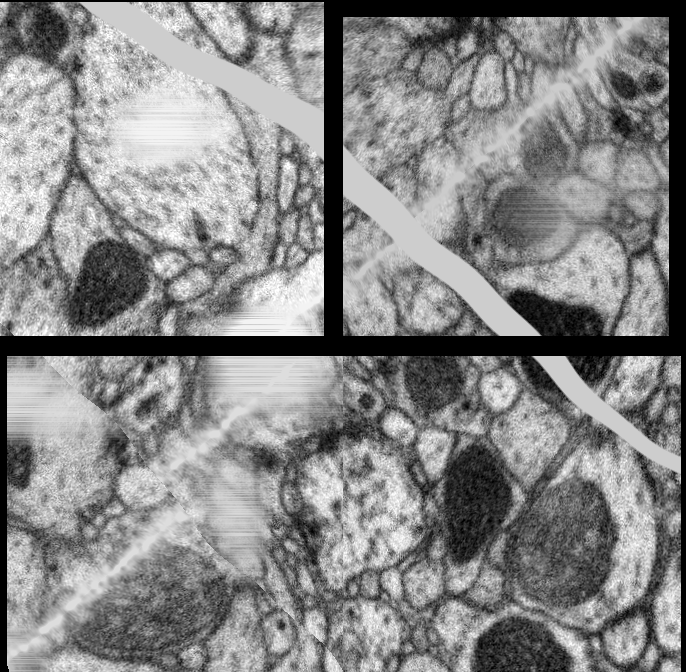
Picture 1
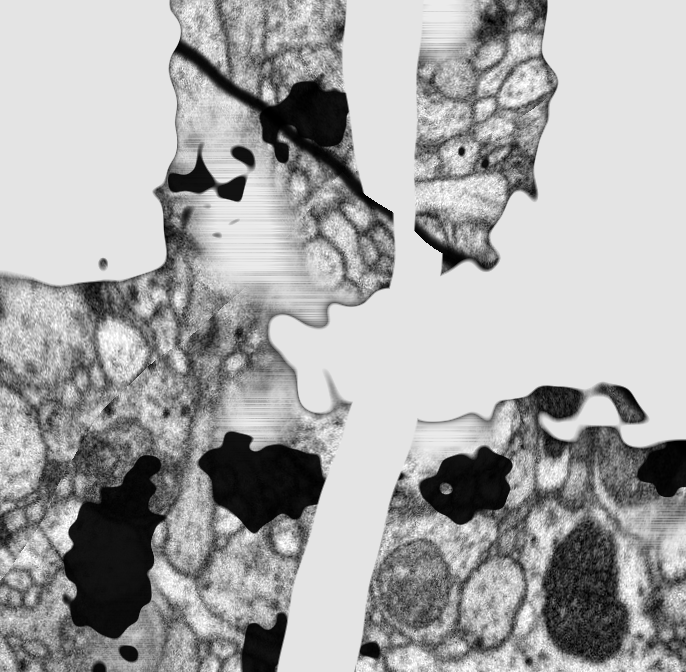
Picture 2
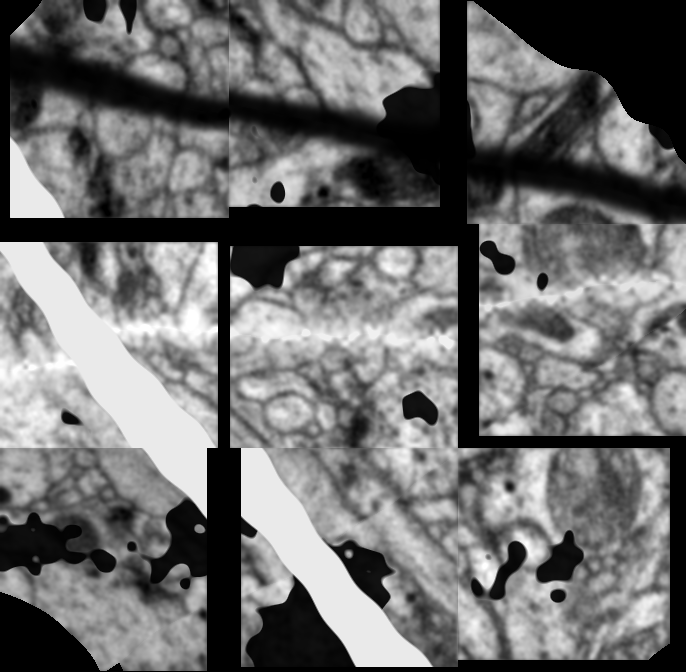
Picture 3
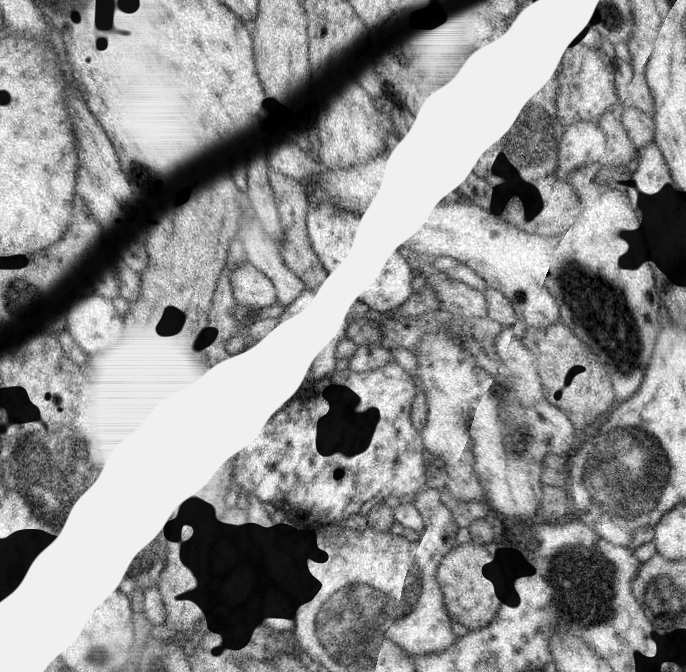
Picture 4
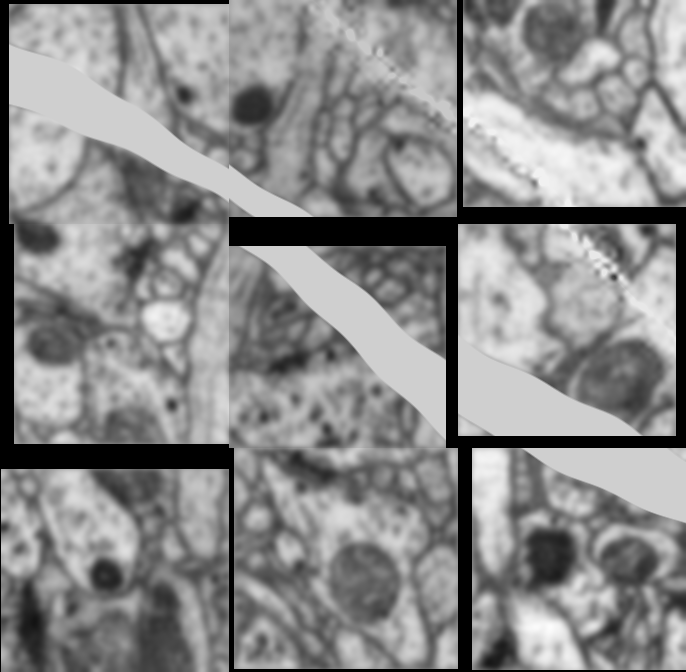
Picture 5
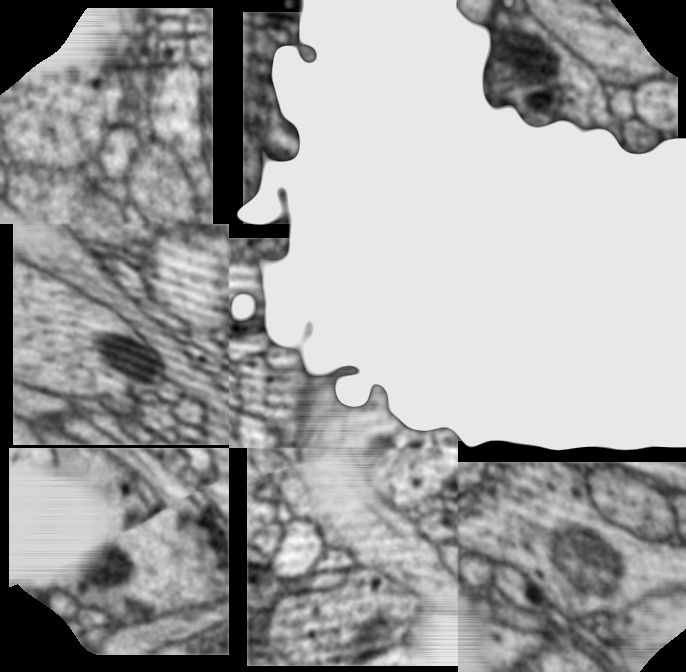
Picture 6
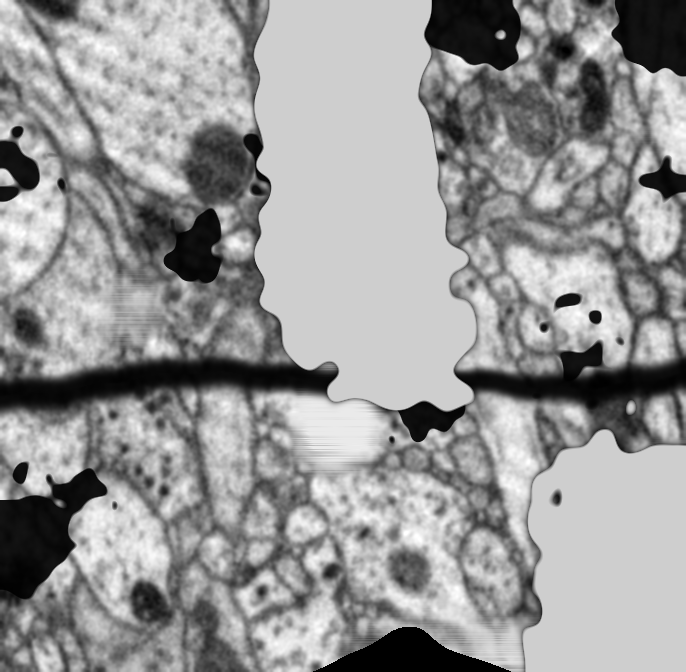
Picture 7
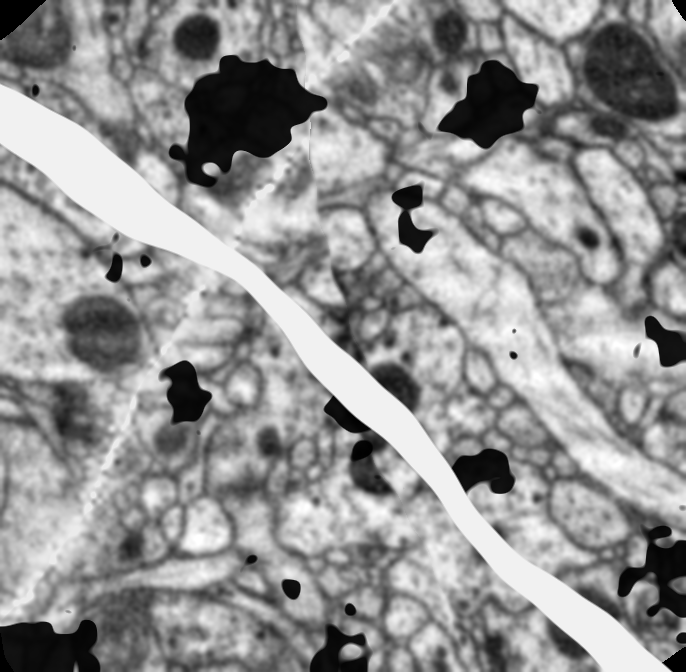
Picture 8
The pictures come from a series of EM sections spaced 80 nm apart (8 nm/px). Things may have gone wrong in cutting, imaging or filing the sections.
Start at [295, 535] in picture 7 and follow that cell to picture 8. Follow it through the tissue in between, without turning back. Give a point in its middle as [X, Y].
[405, 615]

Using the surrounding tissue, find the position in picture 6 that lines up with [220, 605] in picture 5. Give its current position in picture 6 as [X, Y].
[499, 659]

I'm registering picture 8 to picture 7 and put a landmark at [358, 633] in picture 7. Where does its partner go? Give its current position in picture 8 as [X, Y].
[480, 645]

